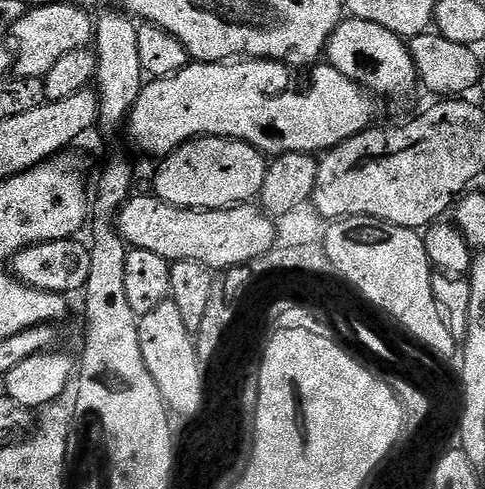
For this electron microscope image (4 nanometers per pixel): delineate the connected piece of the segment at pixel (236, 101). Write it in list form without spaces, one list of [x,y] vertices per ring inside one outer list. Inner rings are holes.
[[[239,58],[234,62],[218,64],[191,62],[177,74],[161,76],[144,83],[125,128],[126,131],[131,131],[132,142],[141,151],[162,158],[187,141],[197,140],[201,136],[244,140],[264,154],[323,154],[372,127],[374,120],[371,119],[375,116],[374,102],[376,103],[372,93],[362,88],[356,80],[350,80],[345,74],[341,74],[341,70],[337,70],[329,62],[312,67],[310,72],[311,77],[304,88],[291,88],[292,69],[278,60]]]

